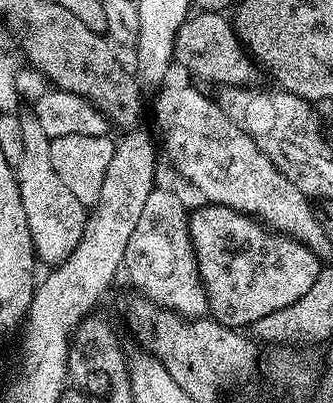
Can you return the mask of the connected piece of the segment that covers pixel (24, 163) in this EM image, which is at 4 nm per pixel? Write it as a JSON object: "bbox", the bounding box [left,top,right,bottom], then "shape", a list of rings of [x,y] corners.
{"bbox":[16,116,88,264],"shape":[[[33,116],[22,118],[24,130],[24,156],[16,163],[20,200],[24,200],[24,216],[28,216],[28,228],[32,232],[34,253],[37,261],[61,264],[72,256],[72,252],[81,237],[84,236],[88,208],[56,176],[56,168],[52,168],[50,159],[50,139]]]}

